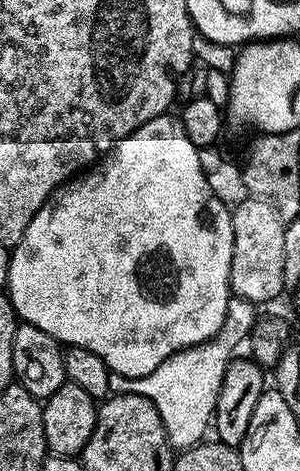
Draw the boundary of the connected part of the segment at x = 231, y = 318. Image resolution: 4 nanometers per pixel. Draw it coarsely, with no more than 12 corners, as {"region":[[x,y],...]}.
{"region":[[231,300],[217,337],[173,354],[131,390],[170,447],[210,433],[233,349],[258,321]]}

